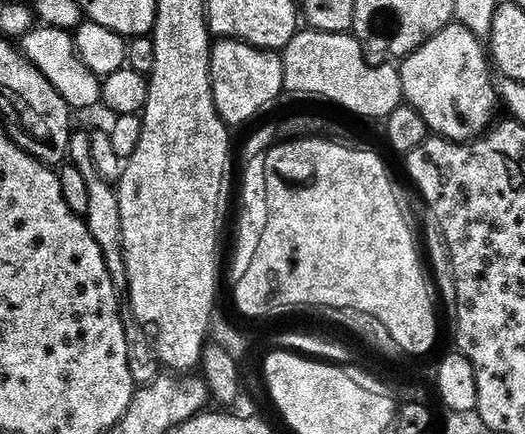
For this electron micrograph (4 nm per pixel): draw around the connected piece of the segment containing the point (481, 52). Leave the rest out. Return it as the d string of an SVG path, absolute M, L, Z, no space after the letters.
M452 22L449 23L449 25L447 25L443 31L436 33L432 38L430 38L429 41L427 41L427 43L421 47L421 49L418 51L413 51L411 55L408 55L405 59L401 60L400 74L402 77L402 97L412 109L416 109L416 113L420 113L420 117L424 117L424 121L430 126L430 130L435 136L443 139L453 139L455 143L473 141L490 130L496 119L494 114L496 114L497 111L500 111L500 100L498 97L496 79L495 76L490 76L490 71L492 72L492 63L488 58L488 51L484 46L484 43L475 37L473 33L469 31L469 29L464 27L464 25L457 22Z

